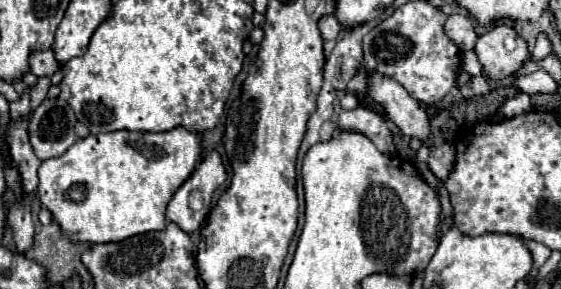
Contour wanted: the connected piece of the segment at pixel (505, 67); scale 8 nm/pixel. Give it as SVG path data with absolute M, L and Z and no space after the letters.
M505 24L495 26L491 32L483 34L477 40L475 54L483 66L483 76L489 82L515 74L529 58L527 42Z

